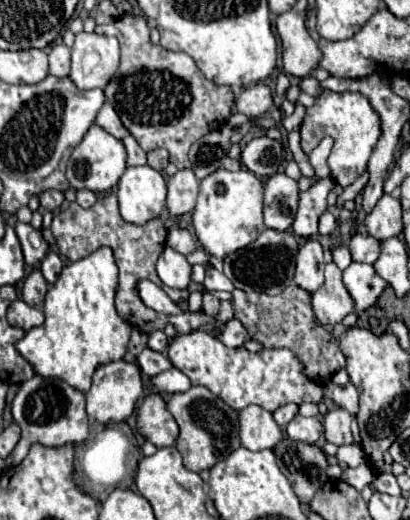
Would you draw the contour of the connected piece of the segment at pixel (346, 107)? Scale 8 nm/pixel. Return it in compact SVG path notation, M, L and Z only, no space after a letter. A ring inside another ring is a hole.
M326 89L320 93L320 97L316 97L316 103L310 109L306 109L300 135L304 153L310 153L324 137L334 139L334 147L328 157L328 167L332 179L340 187L348 187L368 167L368 159L380 139L380 115L372 109L368 97L364 97L362 93L334 93Z

